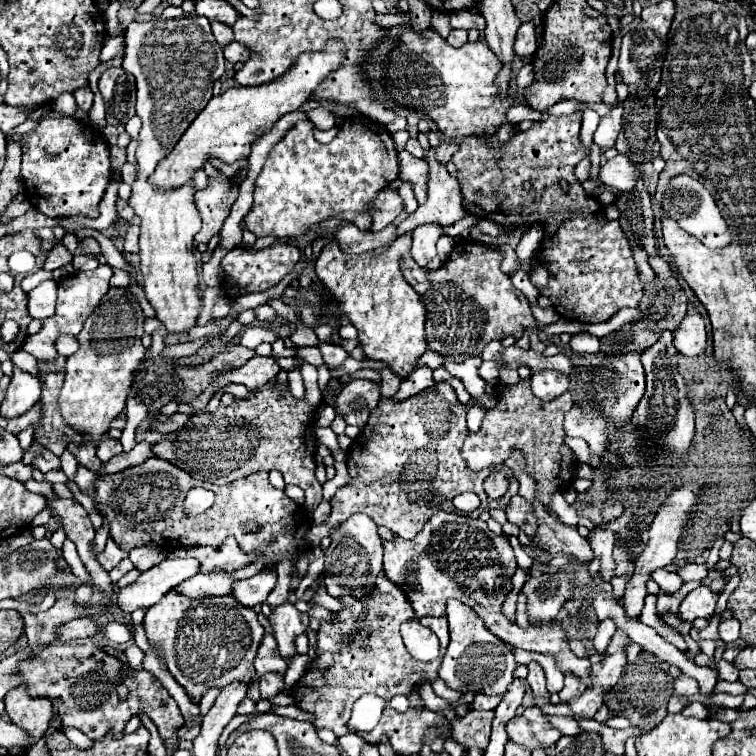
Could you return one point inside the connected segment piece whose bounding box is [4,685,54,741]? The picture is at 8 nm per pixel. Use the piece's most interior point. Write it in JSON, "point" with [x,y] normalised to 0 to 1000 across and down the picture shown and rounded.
{"point":[45,946]}

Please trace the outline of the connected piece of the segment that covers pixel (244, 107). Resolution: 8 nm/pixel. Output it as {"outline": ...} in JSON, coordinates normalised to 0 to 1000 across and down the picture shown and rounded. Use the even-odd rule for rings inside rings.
{"outline":[[[431,52],[426,67],[402,67],[392,75],[392,83],[370,102],[336,112],[336,115],[304,115],[288,128],[280,128],[275,139],[262,149],[257,163],[238,181],[228,205],[212,213],[201,231],[201,242],[206,247],[233,247],[235,242],[249,239],[259,224],[275,208],[288,208],[296,216],[310,216],[315,210],[325,210],[331,205],[333,187],[347,179],[347,173],[357,171],[373,152],[397,144],[405,134],[413,131],[421,112],[444,94],[458,75],[455,57],[450,52]]]}

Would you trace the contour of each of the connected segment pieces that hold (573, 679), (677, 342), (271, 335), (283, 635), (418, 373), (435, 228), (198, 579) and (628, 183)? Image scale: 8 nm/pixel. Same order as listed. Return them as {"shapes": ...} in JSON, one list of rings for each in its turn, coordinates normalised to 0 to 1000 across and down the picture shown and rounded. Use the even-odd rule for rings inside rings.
{"shapes":[[[[749,890],[749,896],[746,896],[746,911],[738,917],[741,919],[741,927],[751,927],[751,925],[757,925],[757,919],[765,919],[767,914],[772,914],[772,903],[770,903],[770,898],[765,896],[765,893],[759,893],[759,890]]],[[[910,401],[910,414],[892,438],[892,459],[907,472],[926,472],[934,462],[934,438],[926,414]]],[[[333,427],[328,433],[323,433],[323,438],[317,440],[317,454],[323,459],[331,459],[331,462],[339,462],[344,454],[362,454],[365,448],[370,448],[365,443],[365,438],[360,438],[357,433],[352,433],[349,427]]],[[[378,795],[360,806],[354,821],[362,832],[362,843],[368,848],[368,861],[378,872],[381,866],[386,866],[386,861],[392,861],[389,843],[407,832],[407,813],[394,808],[384,795]]],[[[558,483],[558,485],[553,485],[550,491],[545,491],[537,501],[532,501],[529,517],[519,525],[519,530],[521,530],[521,533],[537,530],[540,525],[553,522],[556,517],[571,512],[571,507],[574,507],[574,501],[571,501],[571,488],[563,485],[563,483]]],[[[579,295],[553,298],[545,306],[545,340],[556,353],[563,353],[563,348],[577,337],[577,319],[582,311],[585,303]]],[[[278,755],[278,758],[262,758],[246,771],[238,771],[233,782],[254,792],[272,790],[272,787],[304,787],[307,774],[312,769],[315,766],[310,763],[310,755]]],[[[815,205],[794,221],[794,239],[817,253],[833,253],[836,247],[841,247],[841,231],[841,221],[836,221],[831,208],[825,205]]]]}

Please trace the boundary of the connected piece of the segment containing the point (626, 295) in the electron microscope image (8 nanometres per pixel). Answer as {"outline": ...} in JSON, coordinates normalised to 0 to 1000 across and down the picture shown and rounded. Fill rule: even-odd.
{"outline":[[[767,149],[725,155],[696,173],[685,173],[667,189],[651,181],[614,181],[608,197],[598,205],[598,216],[606,224],[614,276],[619,282],[651,290],[669,306],[709,295],[720,300],[712,343],[725,353],[728,374],[717,382],[717,390],[728,393],[738,417],[751,425],[796,427],[823,406],[841,406],[849,393],[849,377],[820,298],[802,290],[794,266],[775,258],[759,234],[759,221],[772,208],[767,160]],[[656,200],[664,200],[661,210],[653,208]],[[741,237],[754,242],[751,255],[741,250]],[[693,239],[704,242],[704,253],[696,255],[690,250]],[[767,340],[772,340],[772,348],[767,348]]]}

